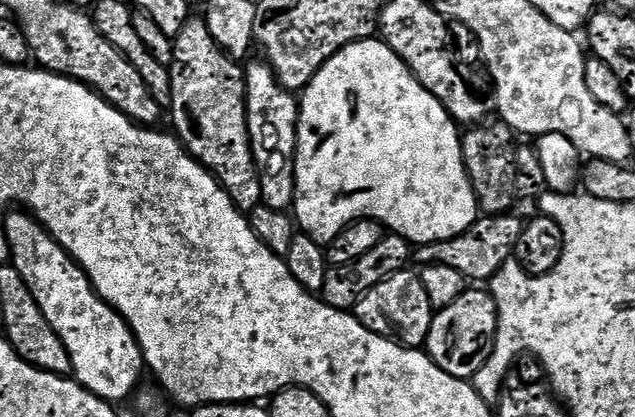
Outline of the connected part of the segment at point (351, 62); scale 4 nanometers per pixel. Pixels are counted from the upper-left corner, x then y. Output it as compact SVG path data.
M379 37L362 39L360 43L350 43L345 49L337 52L332 59L325 61L325 65L311 79L311 84L302 92L299 105L293 218L302 234L313 237L313 241L326 245L351 223L356 223L359 219L377 219L388 232L405 237L412 245L420 245L457 237L465 233L465 229L472 227L480 215L479 203L475 200L475 191L471 188L471 179L463 164L463 141L460 128L452 119L451 114L443 108L441 101L437 101L432 91L422 87L419 78L404 65L401 57L397 57L397 53L393 53L389 44L384 43Z

